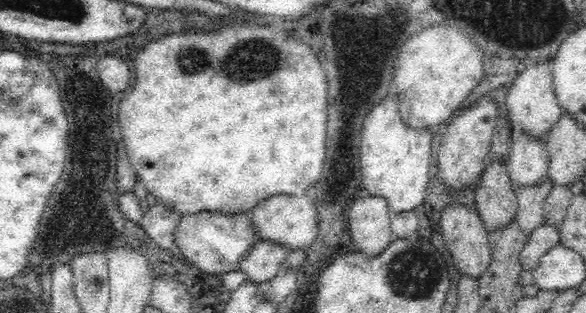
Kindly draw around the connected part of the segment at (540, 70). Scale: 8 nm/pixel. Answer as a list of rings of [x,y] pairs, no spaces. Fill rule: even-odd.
[[[548,59],[536,62],[528,66],[514,80],[510,93],[507,96],[507,105],[510,108],[510,120],[515,128],[522,126],[526,128],[530,136],[536,136],[547,141],[548,131],[563,116],[564,111],[561,109],[556,97],[555,87],[553,86],[553,71],[551,62]]]

